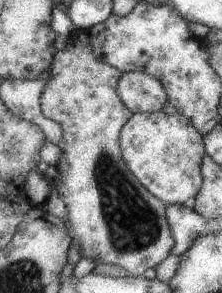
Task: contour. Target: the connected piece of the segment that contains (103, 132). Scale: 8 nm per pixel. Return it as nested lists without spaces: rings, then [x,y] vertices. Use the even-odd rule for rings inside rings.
[[[80,30],[76,37],[67,41],[64,49],[58,50],[49,81],[40,97],[41,112],[46,118],[58,122],[63,129],[57,143],[63,156],[53,163],[48,179],[64,202],[71,235],[80,247],[81,257],[94,258],[97,263],[118,265],[127,271],[128,276],[140,277],[143,271],[155,267],[171,253],[173,234],[165,216],[168,206],[134,177],[121,157],[120,131],[132,115],[117,93],[117,81],[122,71],[100,61],[91,52],[89,37],[84,32]]]

